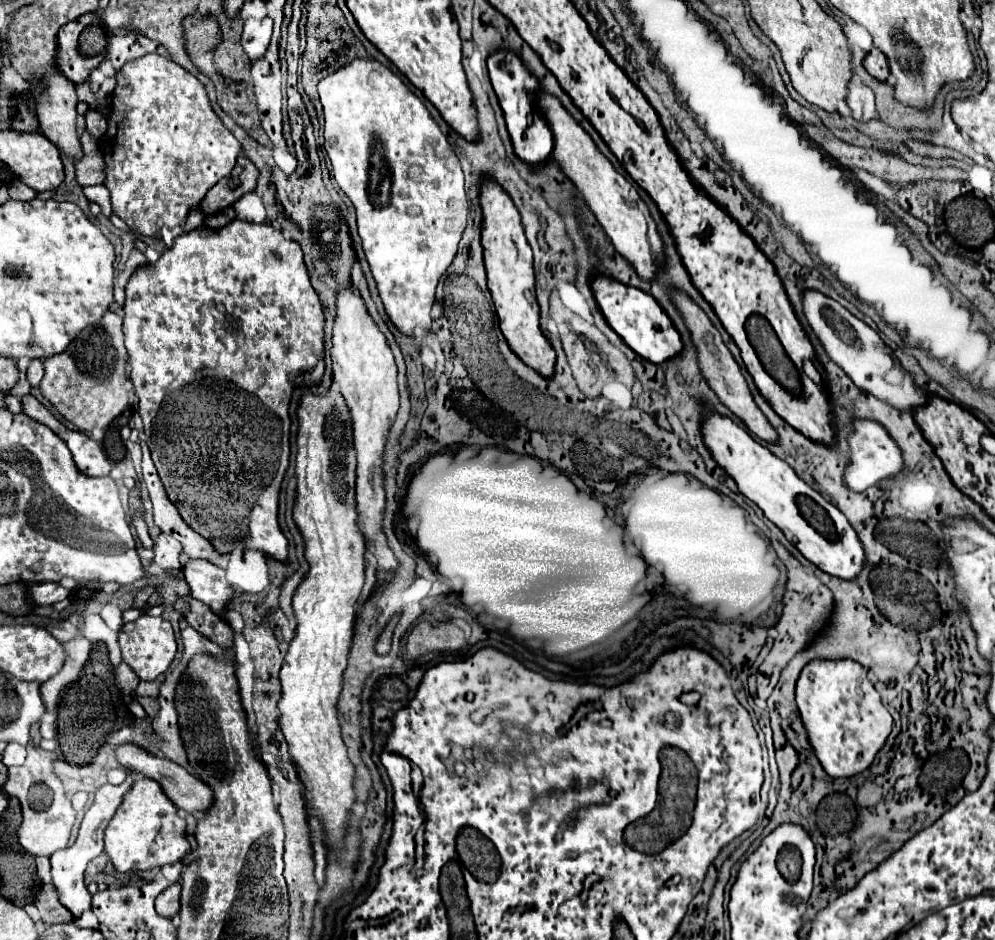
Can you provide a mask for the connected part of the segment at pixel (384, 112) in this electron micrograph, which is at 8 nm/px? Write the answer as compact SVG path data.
M355 58L349 64L343 64L337 72L329 74L325 80L319 82L319 98L321 98L321 104L323 104L323 112L325 112L325 150L329 154L331 166L333 166L333 176L339 184L339 188L349 196L349 200L353 202L353 206L357 210L359 236L363 240L363 250L365 250L367 262L371 266L371 274L377 282L381 300L385 304L385 312L391 318L391 322L403 334L413 336L415 326L421 326L427 332L431 328L431 306L435 302L435 288L437 288L441 276L451 266L451 262L457 254L457 244L459 244L461 234L467 226L469 202L467 202L467 196L465 196L465 190L463 190L463 172L459 168L459 160L457 160L451 144L447 142L445 134L439 130L437 122L431 118L425 104L401 82L401 78L395 72L391 72L387 66L383 66L375 58Z

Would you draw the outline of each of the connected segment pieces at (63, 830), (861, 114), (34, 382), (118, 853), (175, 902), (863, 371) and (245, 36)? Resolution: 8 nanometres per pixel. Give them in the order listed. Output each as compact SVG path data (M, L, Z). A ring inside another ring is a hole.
M31 734L25 764L19 768L9 768L7 782L1 786L1 790L11 792L11 796L17 796L21 802L23 822L17 832L19 844L33 856L51 856L53 852L67 848L75 812L71 808L71 802L65 798L61 780L53 774L53 760L57 758L57 752L41 750L39 742L41 738L37 738L37 734Z
M853 72L851 80L849 80L849 86L847 86L847 104L849 104L855 120L867 122L867 120L871 120L875 116L875 96L873 96L873 90L869 86L865 86L863 82L859 82L859 78L855 76L855 72Z
M31 360L29 368L27 368L27 380L31 386L39 386L43 378L43 362L41 360Z
M153 780L135 782L105 828L105 854L111 858L115 870L131 872L161 868L165 864L179 862L187 850L189 842L185 838L185 820L177 816L177 808L163 794L163 788Z
M175 882L157 896L155 900L157 914L163 918L173 918L179 912L179 898L181 898L181 884Z
M803 290L801 292L803 314L813 328L815 336L821 340L827 356L845 370L845 374L865 392L877 396L879 400L889 402L897 410L911 412L915 406L925 404L927 392L917 388L911 374L901 370L899 364L893 360L893 352L889 346L879 338L879 334L869 328L865 322L855 318L849 310L845 310L839 302L825 296L819 290Z
M255 18L245 20L245 28L241 34L241 46L247 52L251 62L263 58L263 54L267 52L267 44L271 40L271 28L273 28L273 22L269 18L261 22L257 22Z

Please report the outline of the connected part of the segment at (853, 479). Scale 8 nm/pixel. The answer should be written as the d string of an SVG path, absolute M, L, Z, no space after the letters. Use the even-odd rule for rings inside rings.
M851 418L851 430L847 436L849 444L849 462L843 470L843 478L849 490L863 492L887 478L895 478L903 472L903 452L897 448L891 434L883 428L883 424L869 418Z

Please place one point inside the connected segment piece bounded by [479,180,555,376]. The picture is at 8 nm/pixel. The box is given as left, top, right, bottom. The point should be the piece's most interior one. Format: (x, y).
(508, 260)

